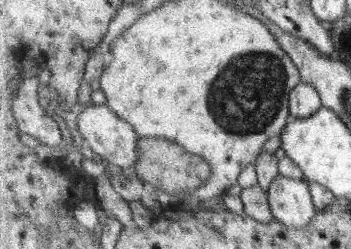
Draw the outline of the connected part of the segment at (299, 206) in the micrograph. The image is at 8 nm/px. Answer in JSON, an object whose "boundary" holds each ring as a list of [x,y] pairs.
{"boundary":[[[277,177],[268,191],[268,200],[276,221],[291,228],[303,228],[317,214],[307,180]]]}

